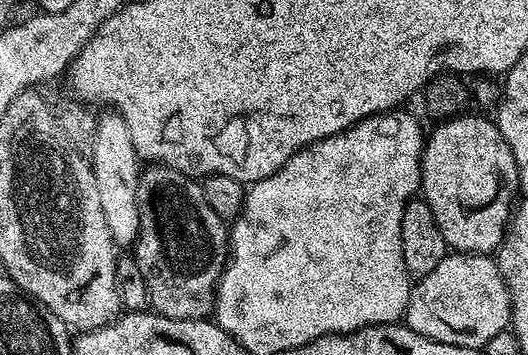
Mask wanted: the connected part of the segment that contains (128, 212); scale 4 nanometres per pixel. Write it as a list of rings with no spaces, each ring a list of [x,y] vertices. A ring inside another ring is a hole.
[[[106,112],[97,119],[95,128],[95,151],[89,158],[94,170],[96,192],[100,192],[100,208],[104,212],[104,220],[108,220],[110,234],[114,238],[115,247],[133,247],[138,241],[140,228],[140,208],[138,207],[138,179],[140,177],[140,159],[132,144],[132,136],[128,126],[116,112]]]

